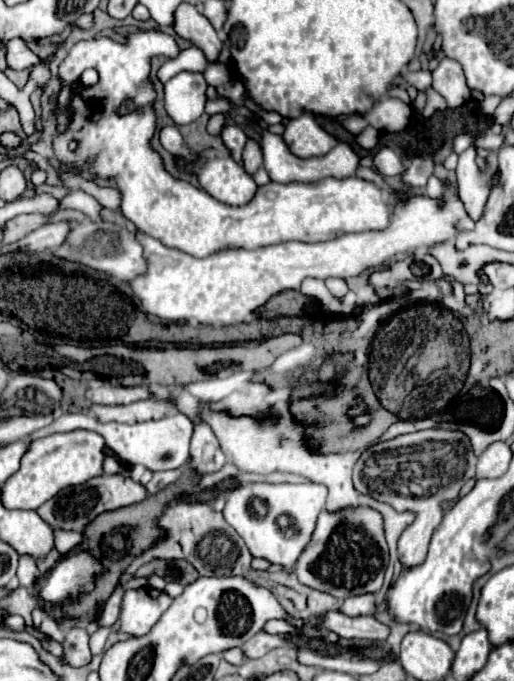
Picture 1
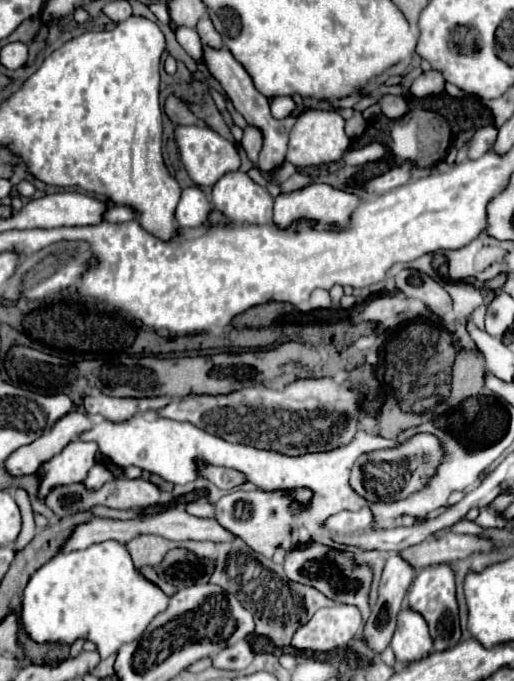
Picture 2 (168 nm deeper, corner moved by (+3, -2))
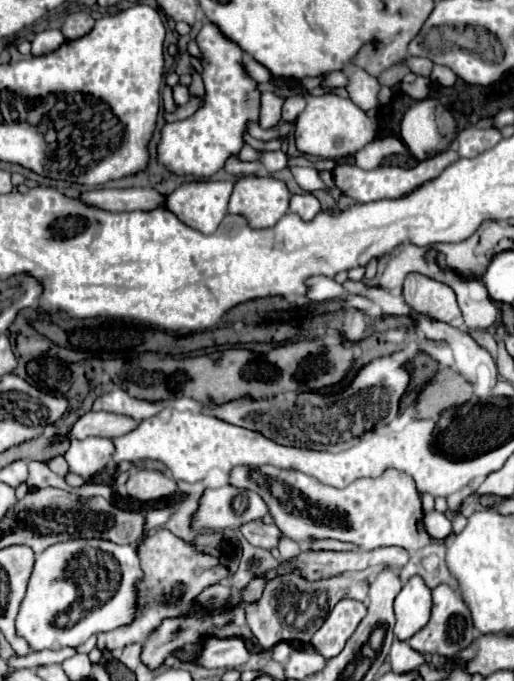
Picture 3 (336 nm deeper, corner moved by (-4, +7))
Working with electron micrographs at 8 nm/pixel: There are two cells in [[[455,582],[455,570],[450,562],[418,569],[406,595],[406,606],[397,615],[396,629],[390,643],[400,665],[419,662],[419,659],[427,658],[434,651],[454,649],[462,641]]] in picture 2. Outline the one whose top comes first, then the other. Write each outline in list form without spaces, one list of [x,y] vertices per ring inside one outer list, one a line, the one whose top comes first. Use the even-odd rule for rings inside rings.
[[[442,562],[418,569],[415,579],[412,580],[406,595],[406,606],[421,616],[428,624],[433,642],[433,651],[454,649],[461,640],[459,606],[456,598],[455,570],[452,563]]]
[[[404,606],[397,615],[390,647],[400,665],[419,662],[419,659],[427,658],[434,652],[428,624],[423,616]]]

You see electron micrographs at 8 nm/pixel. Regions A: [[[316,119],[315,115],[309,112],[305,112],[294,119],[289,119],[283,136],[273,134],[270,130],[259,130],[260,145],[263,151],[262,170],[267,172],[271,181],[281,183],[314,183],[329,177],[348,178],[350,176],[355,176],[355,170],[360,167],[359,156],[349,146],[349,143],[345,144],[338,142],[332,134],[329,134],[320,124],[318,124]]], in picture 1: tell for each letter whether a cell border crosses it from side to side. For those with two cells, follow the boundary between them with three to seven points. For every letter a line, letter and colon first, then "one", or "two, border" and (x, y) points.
A: two, border (283, 136), (287, 147), (295, 155), (303, 158), (323, 155), (339, 143)

